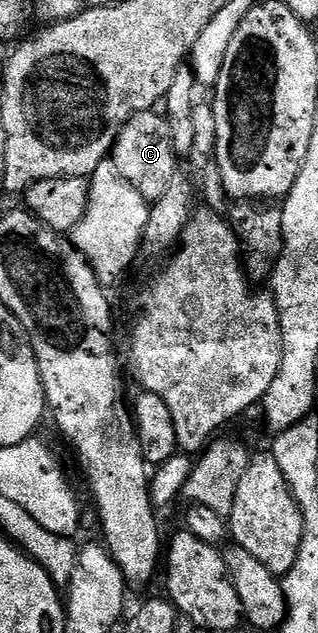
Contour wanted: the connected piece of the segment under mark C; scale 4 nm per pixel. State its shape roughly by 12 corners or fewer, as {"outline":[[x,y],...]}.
{"outline":[[166,115],[129,118],[110,160],[148,202],[177,171]]}

